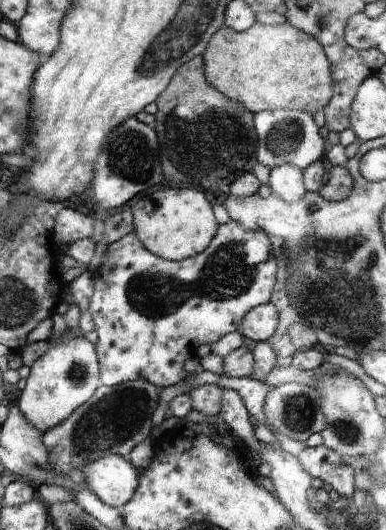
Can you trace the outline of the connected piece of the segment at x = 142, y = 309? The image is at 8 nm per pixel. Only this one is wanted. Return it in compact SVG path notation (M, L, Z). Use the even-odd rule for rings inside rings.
M234 220L231 223L220 224L218 235L208 244L208 247L202 253L187 260L174 261L158 257L143 245L135 233L125 235L110 244L109 252L110 256L99 267L100 275L96 279L93 278L94 293L87 309L94 320L96 333L98 333L96 349L99 352L100 369L102 370L100 377L104 386L113 386L132 380L146 380L162 389L179 384L188 377L188 361L192 361L192 357L198 358L198 347L205 343L213 344L224 335L238 331L244 317L252 308L271 301L272 287L276 283L277 263L276 258L272 255L270 238L265 231L248 230Z

